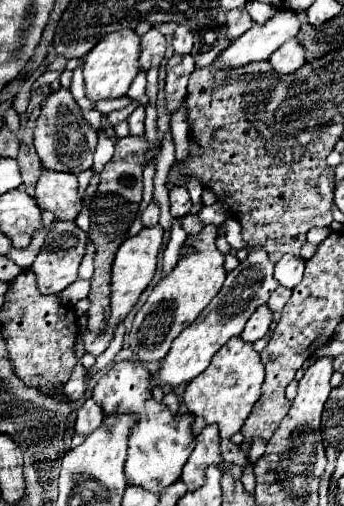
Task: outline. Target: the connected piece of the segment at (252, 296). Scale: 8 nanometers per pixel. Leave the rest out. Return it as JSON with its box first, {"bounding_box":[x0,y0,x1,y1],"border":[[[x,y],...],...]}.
{"bounding_box":[150,248,278,390],"border":[[[258,248],[250,250],[246,262],[238,264],[238,268],[228,272],[224,286],[212,298],[212,302],[200,312],[200,316],[190,326],[186,326],[178,338],[174,338],[172,348],[160,360],[158,372],[152,374],[150,386],[152,388],[154,386],[166,386],[166,390],[168,388],[174,390],[174,388],[188,384],[192,378],[196,378],[200,372],[204,372],[204,368],[208,368],[208,364],[210,364],[210,358],[230,338],[240,336],[250,314],[260,304],[266,304],[266,300],[270,298],[270,292],[274,292],[274,288],[278,288],[278,282],[272,278],[272,272],[274,272],[274,264],[268,260],[266,252],[262,252]]]}

